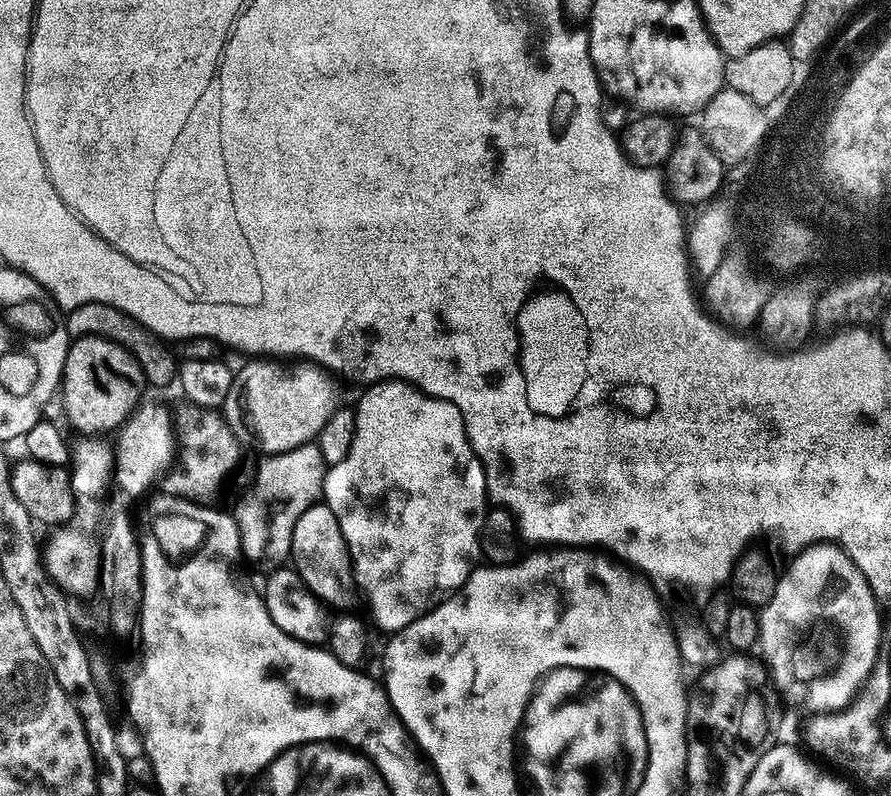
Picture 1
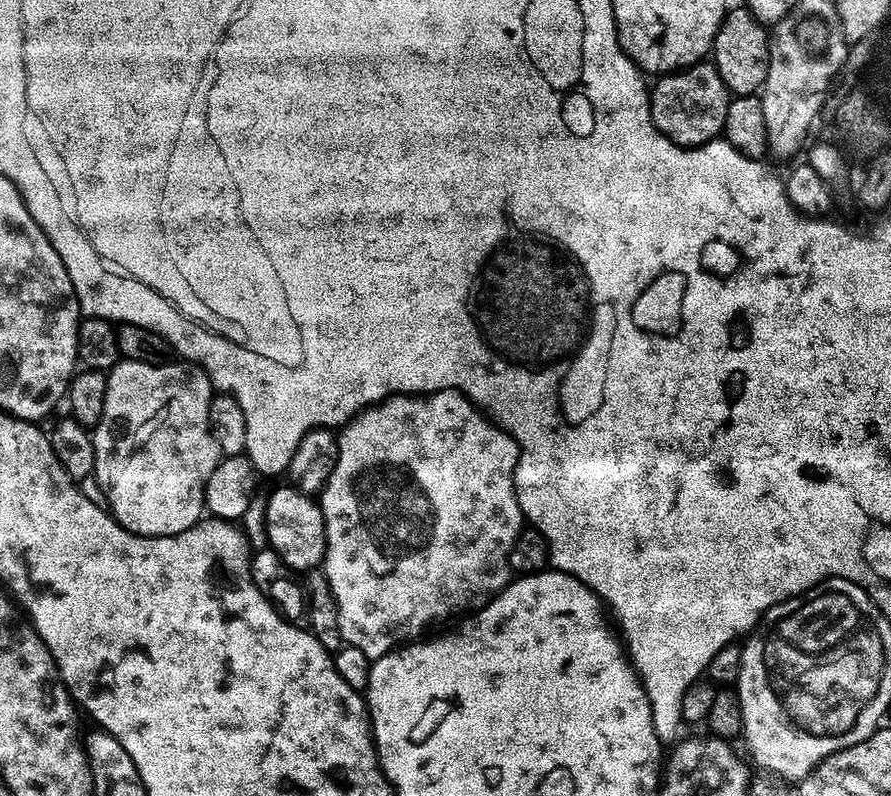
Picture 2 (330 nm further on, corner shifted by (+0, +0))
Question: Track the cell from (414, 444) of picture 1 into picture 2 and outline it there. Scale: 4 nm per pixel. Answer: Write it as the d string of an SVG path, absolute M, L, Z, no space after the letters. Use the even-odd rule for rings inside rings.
M447 388L441 392L418 396L393 394L388 399L381 400L379 404L365 408L354 419L343 425L339 429L336 445L338 446L338 462L334 466L334 474L330 474L330 478L325 482L318 496L318 503L324 515L326 546L328 547L322 567L330 582L330 590L340 593L336 598L340 639L345 645L349 644L350 647L357 648L365 656L365 661L377 660L397 646L415 641L423 633L420 631L435 620L444 620L447 616L459 617L469 610L483 608L510 583L514 573L508 559L511 556L512 547L526 524L522 510L518 506L516 483L512 477L518 466L520 448L510 433L505 432L496 420L485 415L463 392ZM411 584L412 596L343 596L343 592L348 592L351 588L357 588L360 592L380 592L383 588L388 592L400 592Z

